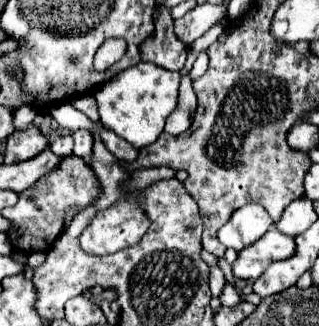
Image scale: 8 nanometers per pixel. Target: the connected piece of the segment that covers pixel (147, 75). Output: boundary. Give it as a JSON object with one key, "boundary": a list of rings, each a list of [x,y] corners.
{"boundary":[[[141,62],[139,66],[119,72],[111,82],[103,84],[95,92],[101,124],[107,130],[115,132],[119,138],[133,144],[135,148],[153,144],[159,138],[159,134],[163,132],[165,118],[177,106],[179,80],[181,80],[179,72],[169,72],[151,62]]]}

